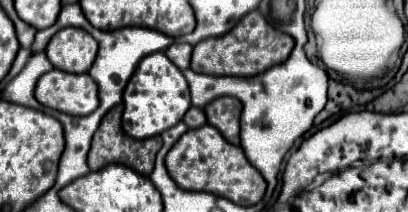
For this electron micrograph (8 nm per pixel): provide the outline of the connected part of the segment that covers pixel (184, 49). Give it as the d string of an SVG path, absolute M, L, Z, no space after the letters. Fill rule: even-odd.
M174 42L172 46L168 46L168 50L164 52L180 70L186 70L190 66L190 54L192 54L192 46L190 44L178 44Z

